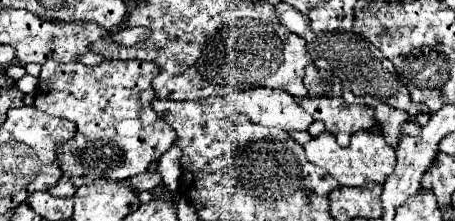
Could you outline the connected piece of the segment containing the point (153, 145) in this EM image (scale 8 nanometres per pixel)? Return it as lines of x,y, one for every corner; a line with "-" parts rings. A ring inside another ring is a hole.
46,60
34,106
76,124
74,138
58,148
62,178
50,186
52,196
70,198
80,186
88,186
98,178
126,180
144,172
174,144
174,130
150,108
154,98
150,80
156,74
158,66
146,60
106,60
98,66

